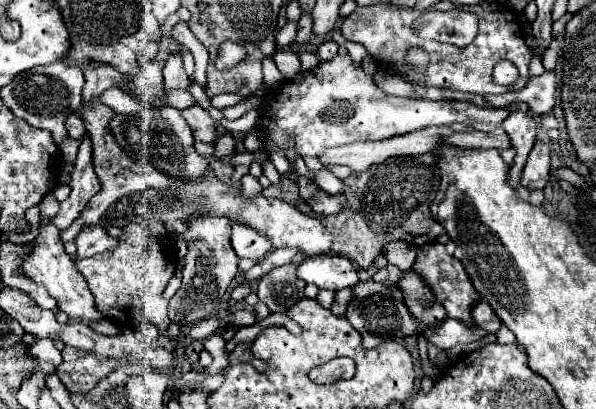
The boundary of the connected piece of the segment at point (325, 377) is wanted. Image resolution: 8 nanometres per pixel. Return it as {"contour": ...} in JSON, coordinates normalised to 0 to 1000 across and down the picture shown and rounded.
{"contour":[[[569,873],[529,897],[518,912],[518,927],[532,941],[542,941],[542,936],[562,936],[569,927],[589,927],[592,912],[596,912],[596,888],[582,873]]]}

